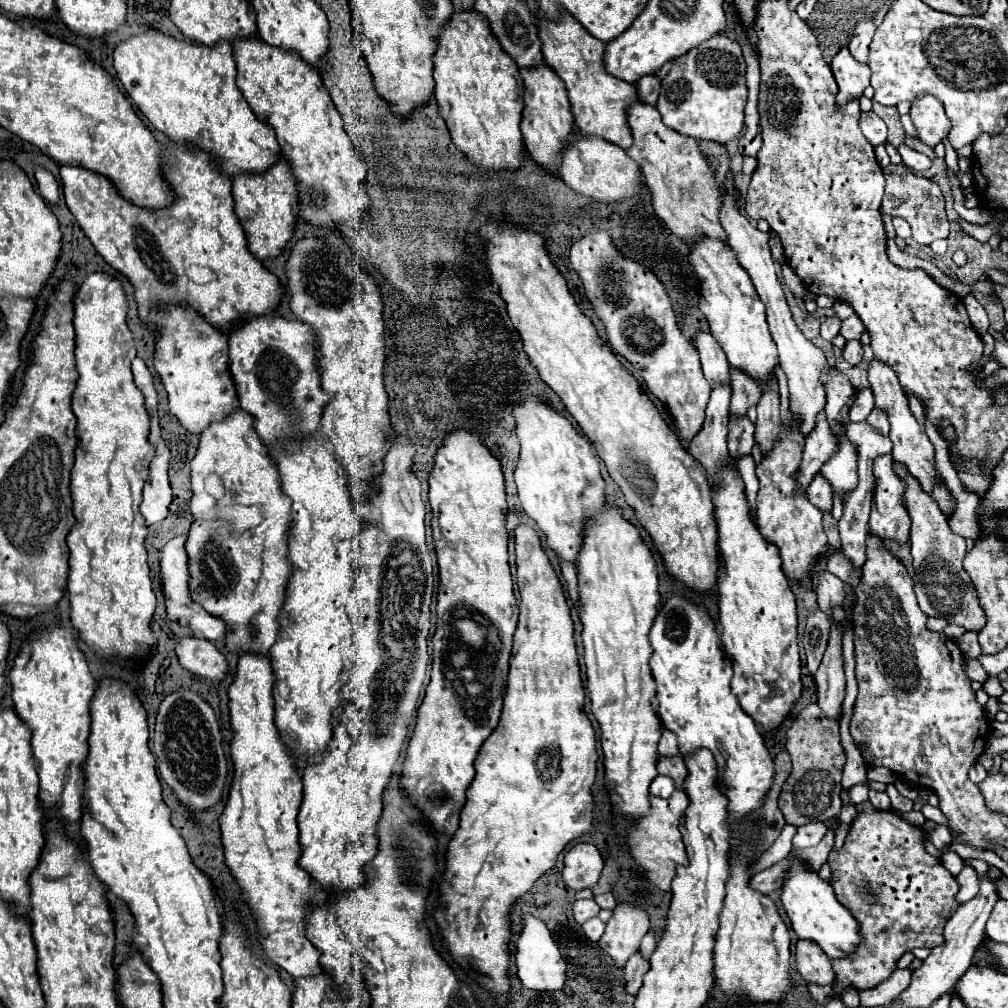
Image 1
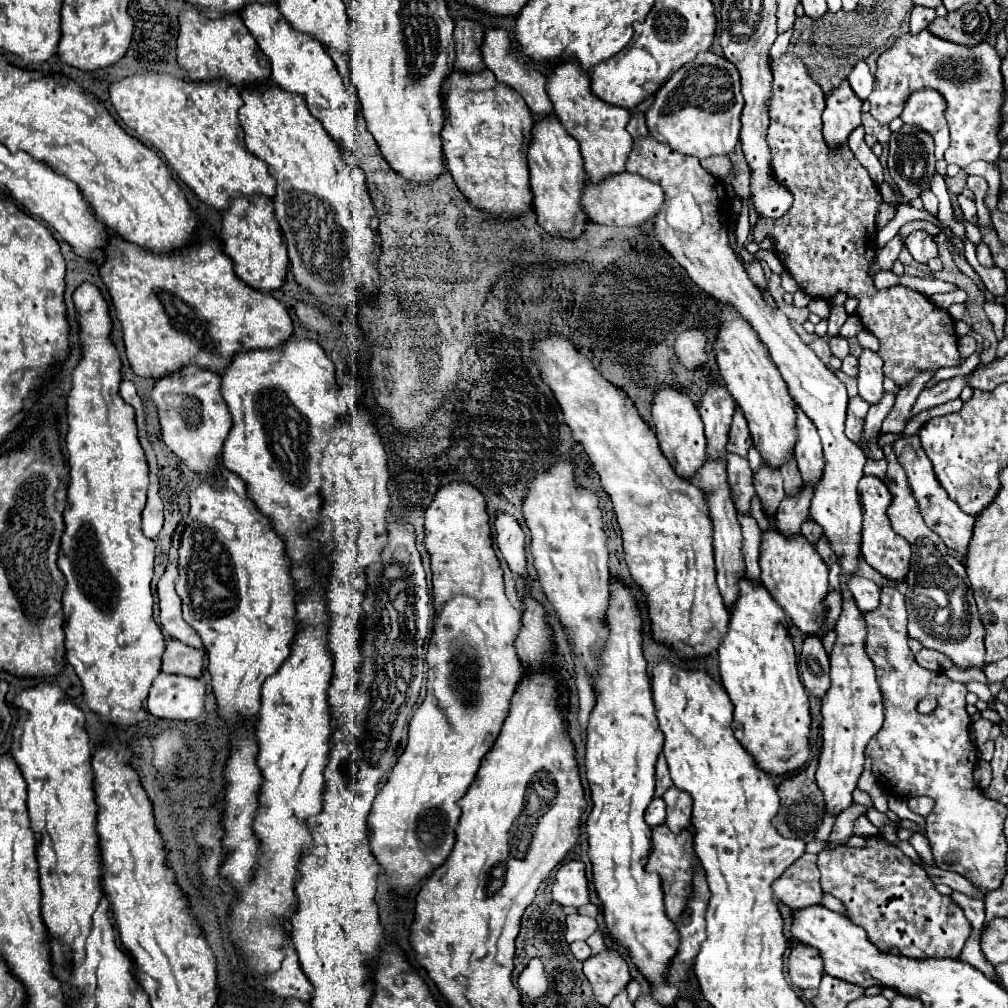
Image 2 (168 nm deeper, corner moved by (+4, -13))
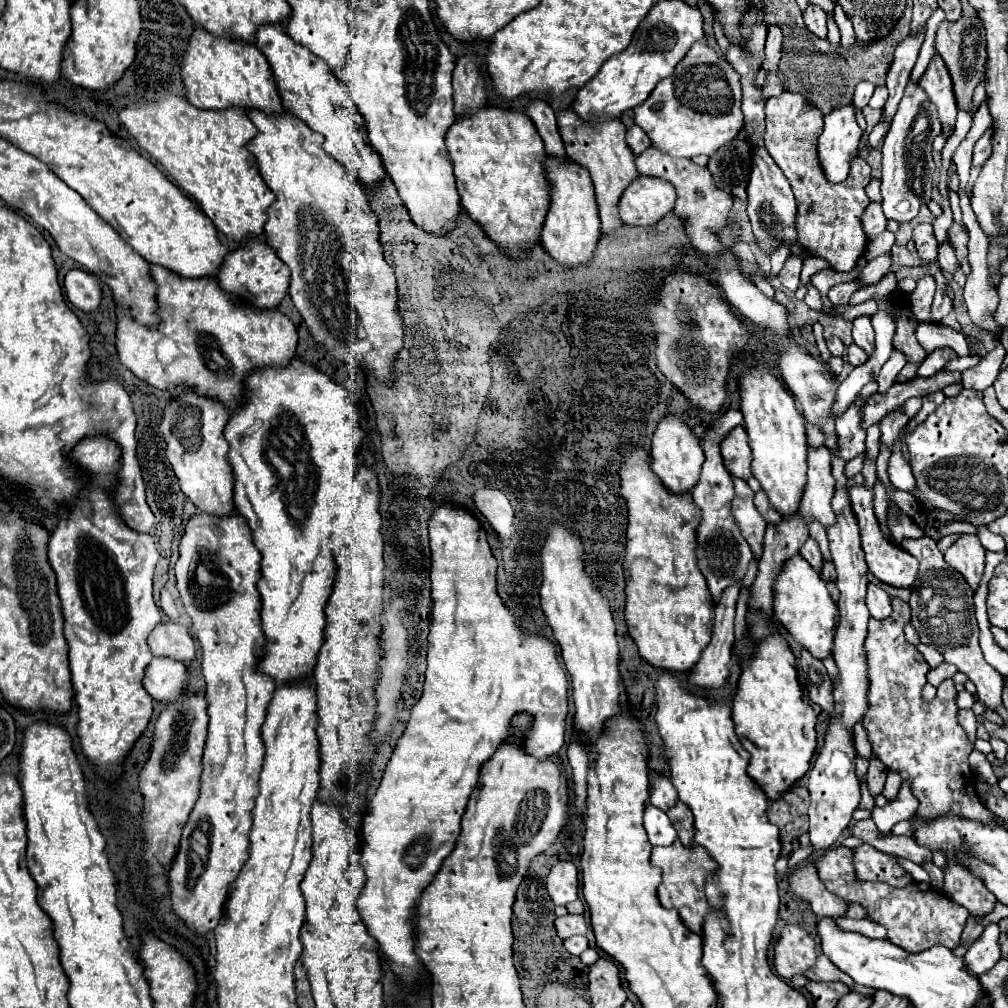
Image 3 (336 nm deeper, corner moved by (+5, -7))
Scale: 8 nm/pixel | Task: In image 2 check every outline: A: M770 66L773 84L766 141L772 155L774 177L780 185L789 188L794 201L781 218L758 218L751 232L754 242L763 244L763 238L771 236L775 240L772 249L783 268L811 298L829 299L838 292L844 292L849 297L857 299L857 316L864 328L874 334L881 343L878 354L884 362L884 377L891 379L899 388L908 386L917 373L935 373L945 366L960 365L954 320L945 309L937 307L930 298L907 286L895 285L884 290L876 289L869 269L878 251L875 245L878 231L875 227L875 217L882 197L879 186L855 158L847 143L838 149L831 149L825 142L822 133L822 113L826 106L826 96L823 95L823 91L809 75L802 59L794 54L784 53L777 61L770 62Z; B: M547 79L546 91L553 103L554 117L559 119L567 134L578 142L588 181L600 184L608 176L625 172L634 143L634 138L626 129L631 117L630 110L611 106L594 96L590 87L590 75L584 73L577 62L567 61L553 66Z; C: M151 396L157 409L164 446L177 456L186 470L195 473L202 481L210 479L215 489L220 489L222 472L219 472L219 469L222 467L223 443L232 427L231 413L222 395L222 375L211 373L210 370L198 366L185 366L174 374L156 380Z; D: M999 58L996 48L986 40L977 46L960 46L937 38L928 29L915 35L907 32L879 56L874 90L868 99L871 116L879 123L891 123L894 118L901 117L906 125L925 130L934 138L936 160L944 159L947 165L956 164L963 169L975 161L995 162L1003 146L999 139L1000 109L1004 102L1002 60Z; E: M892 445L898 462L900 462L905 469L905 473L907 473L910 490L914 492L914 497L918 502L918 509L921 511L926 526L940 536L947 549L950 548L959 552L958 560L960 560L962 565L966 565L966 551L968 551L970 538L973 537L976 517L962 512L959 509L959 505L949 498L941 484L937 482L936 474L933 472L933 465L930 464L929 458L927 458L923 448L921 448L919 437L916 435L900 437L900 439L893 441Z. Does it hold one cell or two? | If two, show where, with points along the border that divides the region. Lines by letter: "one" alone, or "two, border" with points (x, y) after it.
A: one
B: one
C: one
D: two, border (900, 116), (911, 93), (921, 88), (935, 89), (945, 100), (949, 143), (944, 158)
E: one

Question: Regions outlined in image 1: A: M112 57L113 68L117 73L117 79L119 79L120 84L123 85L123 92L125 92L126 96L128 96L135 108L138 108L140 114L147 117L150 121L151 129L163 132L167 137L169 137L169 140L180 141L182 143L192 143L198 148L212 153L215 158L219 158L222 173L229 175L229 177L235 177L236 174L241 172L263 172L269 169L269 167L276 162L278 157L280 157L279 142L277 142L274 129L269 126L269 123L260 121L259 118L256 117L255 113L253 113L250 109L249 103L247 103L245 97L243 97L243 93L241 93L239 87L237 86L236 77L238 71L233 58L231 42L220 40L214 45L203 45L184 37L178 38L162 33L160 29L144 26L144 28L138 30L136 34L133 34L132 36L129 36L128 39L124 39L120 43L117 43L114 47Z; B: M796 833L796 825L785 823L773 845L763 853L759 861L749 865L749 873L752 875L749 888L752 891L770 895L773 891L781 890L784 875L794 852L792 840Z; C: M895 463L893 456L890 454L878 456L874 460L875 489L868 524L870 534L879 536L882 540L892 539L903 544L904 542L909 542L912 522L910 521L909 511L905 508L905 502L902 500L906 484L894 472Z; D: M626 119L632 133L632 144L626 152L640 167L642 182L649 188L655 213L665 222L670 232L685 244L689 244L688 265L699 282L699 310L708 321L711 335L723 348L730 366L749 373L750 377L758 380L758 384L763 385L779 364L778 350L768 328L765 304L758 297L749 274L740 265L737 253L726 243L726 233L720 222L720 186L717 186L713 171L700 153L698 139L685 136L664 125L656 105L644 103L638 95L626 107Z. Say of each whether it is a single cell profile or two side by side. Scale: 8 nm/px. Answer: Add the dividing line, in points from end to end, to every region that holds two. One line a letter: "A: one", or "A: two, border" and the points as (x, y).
A: one
B: two, border (790, 856), (788, 855), (752, 876)
C: one
D: two, border (725, 241), (715, 237), (699, 235), (689, 244)

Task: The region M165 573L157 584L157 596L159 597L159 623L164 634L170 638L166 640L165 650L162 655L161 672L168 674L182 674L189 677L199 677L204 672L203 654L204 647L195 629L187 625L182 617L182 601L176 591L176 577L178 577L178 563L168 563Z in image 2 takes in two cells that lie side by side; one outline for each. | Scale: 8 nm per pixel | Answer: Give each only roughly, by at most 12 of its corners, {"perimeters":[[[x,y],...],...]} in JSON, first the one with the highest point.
{"perimeters":[[[168,563],[157,584],[164,634],[204,651],[195,629],[182,617],[176,591],[178,563]],[[169,638],[161,672],[197,678],[204,672],[198,648]]]}

